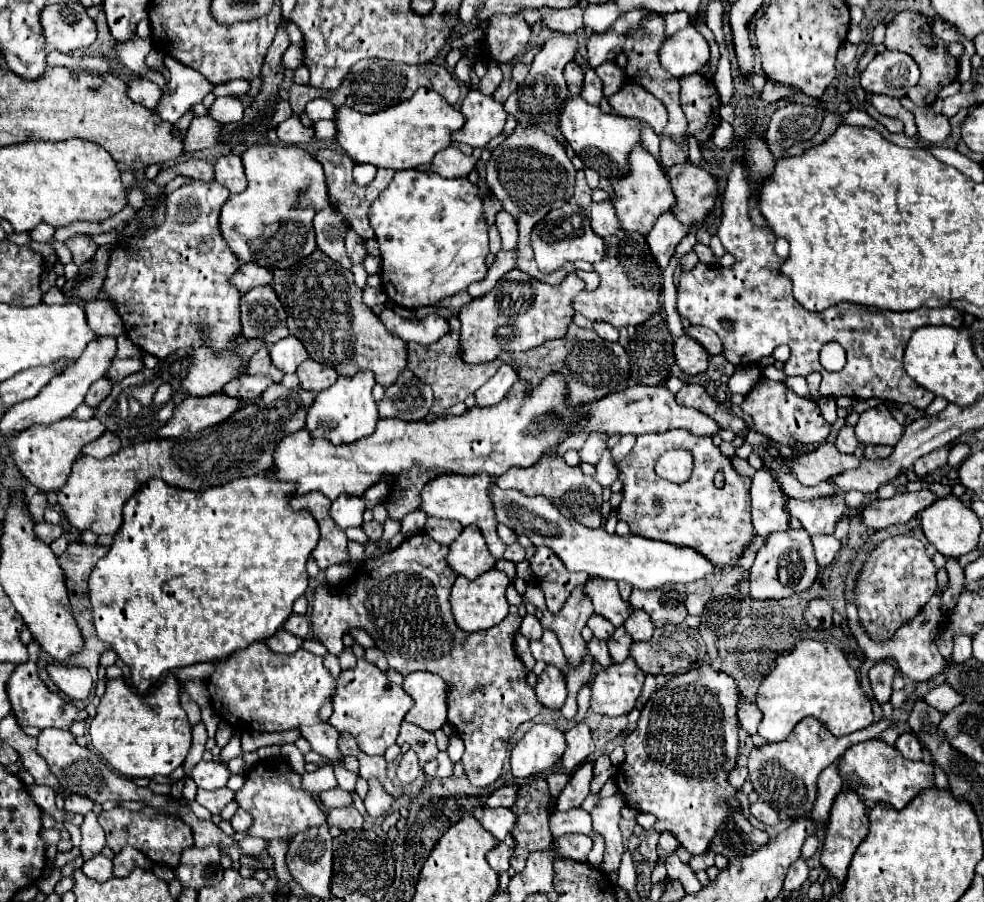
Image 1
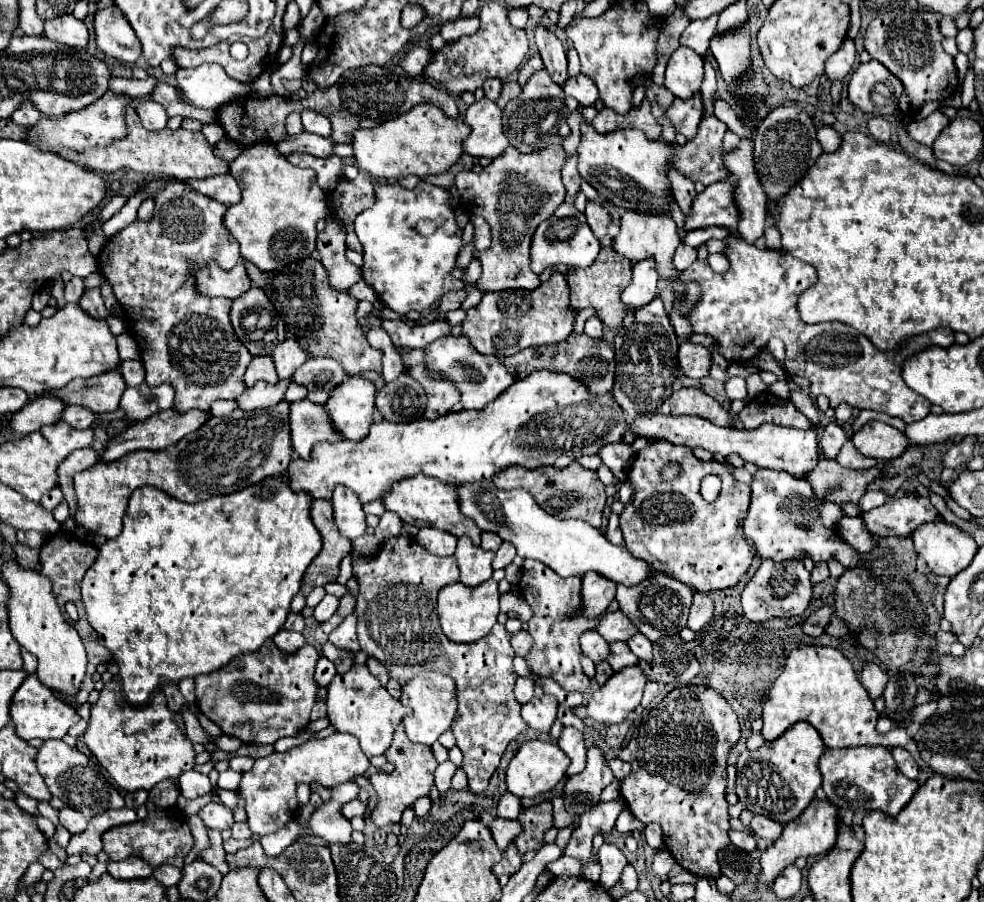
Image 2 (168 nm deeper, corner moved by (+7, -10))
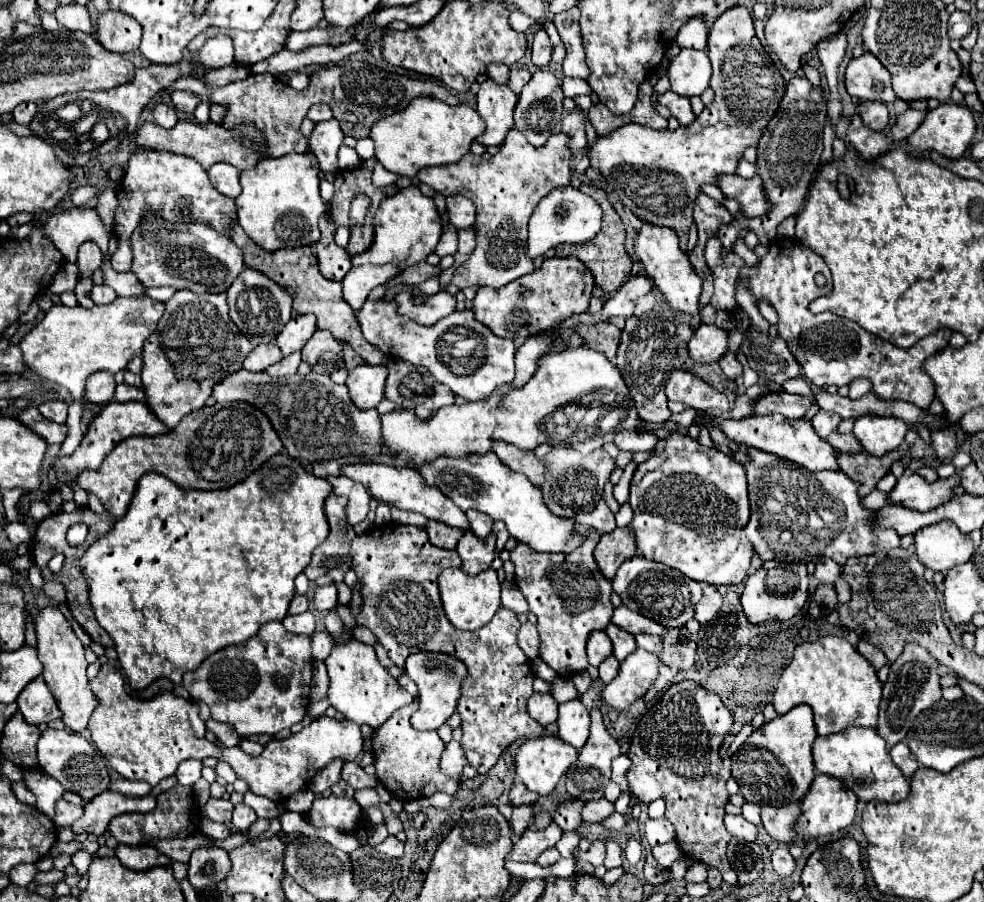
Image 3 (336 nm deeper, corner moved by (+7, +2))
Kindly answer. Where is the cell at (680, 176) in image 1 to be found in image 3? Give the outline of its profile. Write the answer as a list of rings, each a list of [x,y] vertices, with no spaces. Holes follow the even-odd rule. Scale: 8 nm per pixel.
[[[721,175],[717,177],[715,187],[723,191],[725,199],[739,201],[745,217],[759,217],[769,209],[769,203],[763,197],[759,175],[753,175],[751,179],[743,179],[739,175]]]

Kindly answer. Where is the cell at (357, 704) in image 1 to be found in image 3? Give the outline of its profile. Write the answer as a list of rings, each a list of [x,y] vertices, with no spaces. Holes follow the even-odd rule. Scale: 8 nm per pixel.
[[[351,639],[345,645],[333,647],[331,655],[325,659],[329,671],[329,703],[349,721],[357,725],[369,725],[371,729],[379,729],[393,711],[403,705],[413,703],[413,695],[407,693],[399,683],[387,673],[387,669],[377,661],[371,645],[359,643]]]

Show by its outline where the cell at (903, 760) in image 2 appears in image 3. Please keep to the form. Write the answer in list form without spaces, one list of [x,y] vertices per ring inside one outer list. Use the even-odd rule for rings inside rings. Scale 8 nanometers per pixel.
[[[905,741],[897,743],[895,747],[891,747],[891,757],[893,757],[895,765],[903,771],[905,777],[913,777],[913,773],[919,769],[917,759],[913,757],[913,753],[909,753],[909,747],[905,745]]]

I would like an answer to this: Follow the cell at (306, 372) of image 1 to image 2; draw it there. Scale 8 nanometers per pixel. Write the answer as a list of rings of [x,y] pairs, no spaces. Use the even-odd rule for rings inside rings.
[[[309,357],[293,375],[293,379],[305,385],[309,391],[325,389],[333,391],[339,383],[347,379],[341,363],[333,357]]]

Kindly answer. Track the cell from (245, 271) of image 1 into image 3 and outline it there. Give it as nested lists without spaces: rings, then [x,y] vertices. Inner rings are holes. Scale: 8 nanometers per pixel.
[[[147,217],[139,229],[131,237],[133,243],[133,273],[145,287],[175,287],[175,289],[191,289],[195,293],[223,293],[229,289],[229,285],[239,277],[243,271],[243,253],[241,249],[225,235],[219,235],[217,231],[191,223],[191,225],[169,225],[161,217]]]

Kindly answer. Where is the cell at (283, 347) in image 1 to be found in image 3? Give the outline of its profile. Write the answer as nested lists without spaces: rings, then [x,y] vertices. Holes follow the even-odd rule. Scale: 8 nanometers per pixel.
[[[295,315],[277,335],[277,347],[283,355],[291,355],[293,351],[301,351],[303,345],[315,333],[315,317],[313,315]]]

